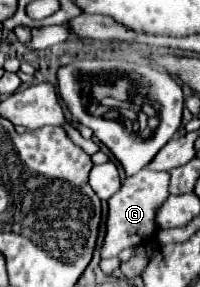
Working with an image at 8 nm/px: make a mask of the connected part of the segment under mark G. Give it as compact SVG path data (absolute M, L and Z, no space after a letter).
M143 168L143 172L137 172L131 178L123 180L121 192L109 200L109 218L107 218L107 236L105 244L101 248L103 258L117 256L121 250L131 246L141 246L149 242L155 234L155 214L157 206L163 206L163 200L169 198L170 175L167 172L153 172Z

